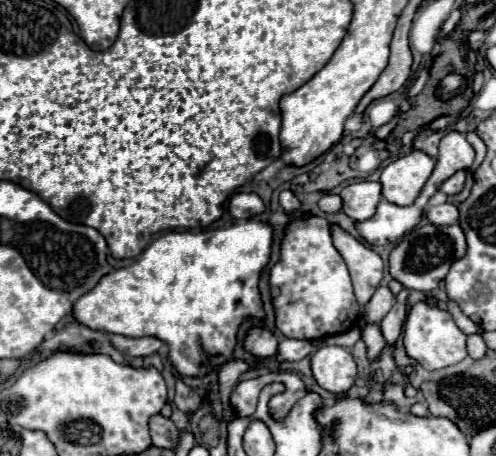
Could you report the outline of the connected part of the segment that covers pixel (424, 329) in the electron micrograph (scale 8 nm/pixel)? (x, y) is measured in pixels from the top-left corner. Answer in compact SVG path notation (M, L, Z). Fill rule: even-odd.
M426 299L418 301L408 313L408 319L404 323L404 349L408 357L416 359L428 371L454 365L468 355L466 335L458 329L452 315L448 311L438 309L434 303L428 303Z

